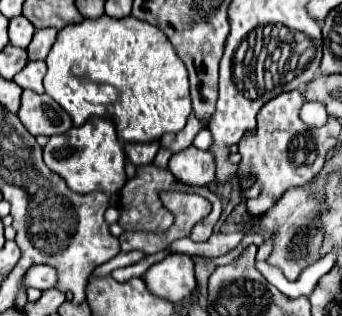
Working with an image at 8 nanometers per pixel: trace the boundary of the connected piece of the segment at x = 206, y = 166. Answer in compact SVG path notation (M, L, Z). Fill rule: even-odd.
M193 145L171 155L169 171L173 177L185 185L209 185L215 177L215 163L209 151L195 149Z

